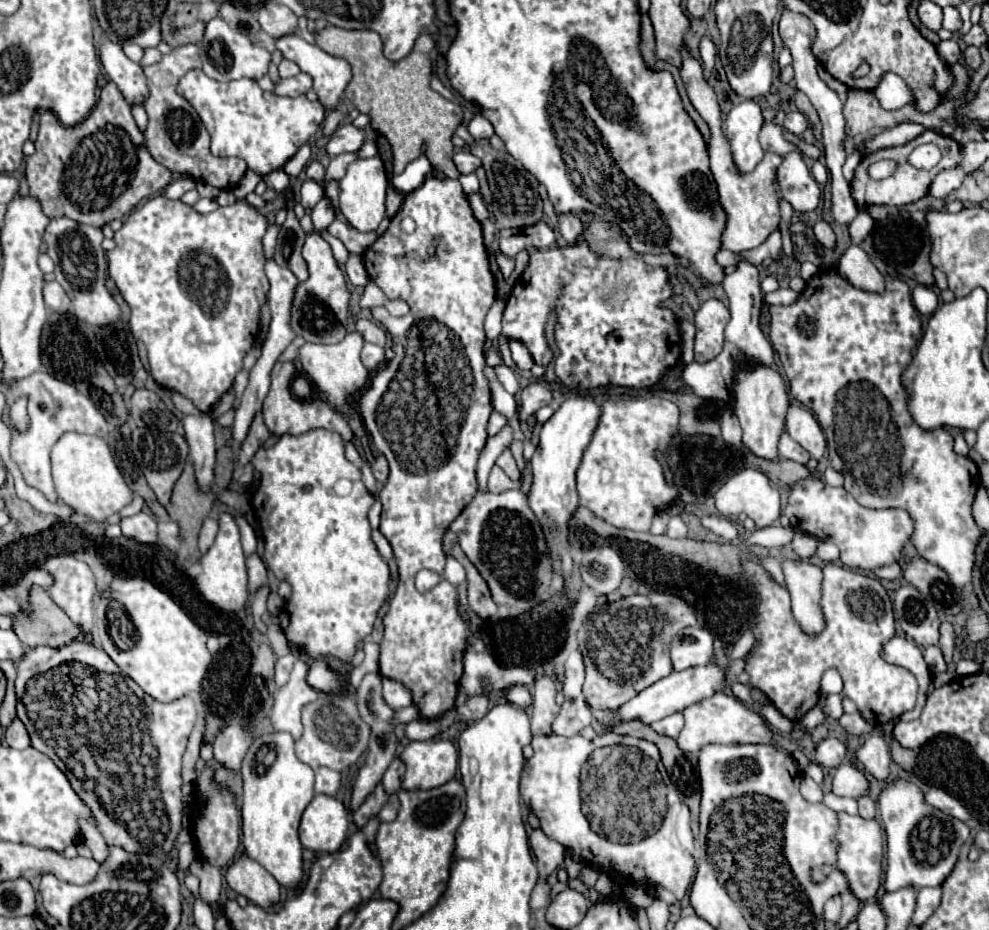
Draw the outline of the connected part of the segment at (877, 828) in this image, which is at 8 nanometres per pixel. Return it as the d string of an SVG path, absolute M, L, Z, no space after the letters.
M837 812L839 828L835 834L837 844L837 862L831 870L841 870L847 876L849 890L861 902L873 900L881 886L881 860L883 860L883 828L875 820L863 820L861 816L851 816L847 812Z

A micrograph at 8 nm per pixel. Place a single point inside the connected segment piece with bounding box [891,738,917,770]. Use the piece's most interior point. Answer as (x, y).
(904, 757)

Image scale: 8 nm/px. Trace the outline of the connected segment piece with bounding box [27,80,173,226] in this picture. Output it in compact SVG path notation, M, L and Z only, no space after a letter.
M111 80L101 88L101 96L93 112L75 126L63 126L49 110L41 112L41 126L35 146L37 152L27 158L27 182L31 196L39 198L43 212L49 218L69 216L81 224L103 226L115 218L125 218L137 202L155 192L161 192L173 180L171 172L163 164L155 162L155 158L151 158L151 154L147 152L143 134L131 114L131 106Z

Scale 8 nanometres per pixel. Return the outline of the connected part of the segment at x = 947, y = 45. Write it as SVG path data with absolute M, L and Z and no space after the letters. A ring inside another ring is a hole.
M955 40L939 42L939 44L937 44L937 52L939 52L941 60L943 60L947 66L951 66L951 64L955 64L955 62L961 60L961 50L959 50L959 46L957 46Z

